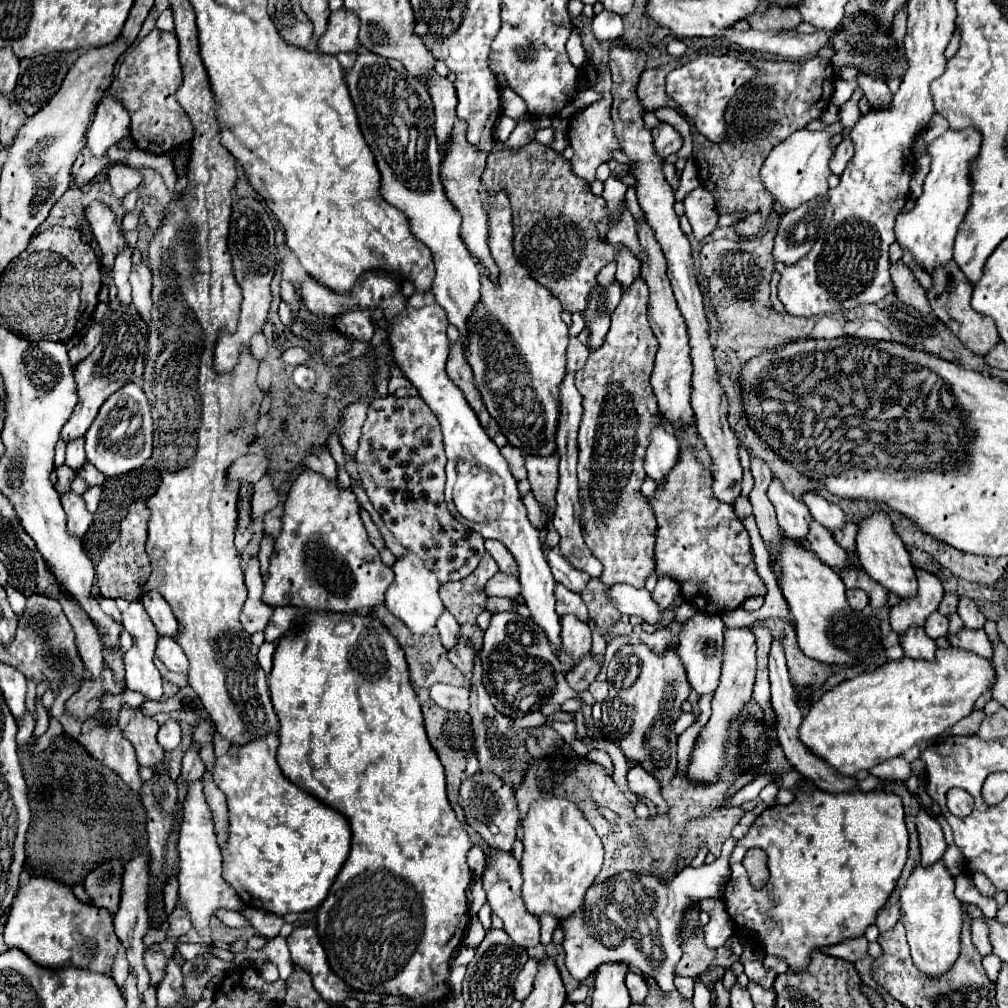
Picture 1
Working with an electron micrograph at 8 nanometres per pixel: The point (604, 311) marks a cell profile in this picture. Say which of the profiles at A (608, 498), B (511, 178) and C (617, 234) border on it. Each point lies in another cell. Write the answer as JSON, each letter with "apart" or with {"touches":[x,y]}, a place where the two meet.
{"A":{"touches":[610,323]},"B":{"touches":[588,298]},"C":"apart"}

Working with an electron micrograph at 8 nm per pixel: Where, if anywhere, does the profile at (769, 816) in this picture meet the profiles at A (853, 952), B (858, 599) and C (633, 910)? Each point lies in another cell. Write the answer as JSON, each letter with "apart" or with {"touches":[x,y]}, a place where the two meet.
{"A":{"touches":[842,941]},"B":"apart","C":{"touches":[729,874]}}

